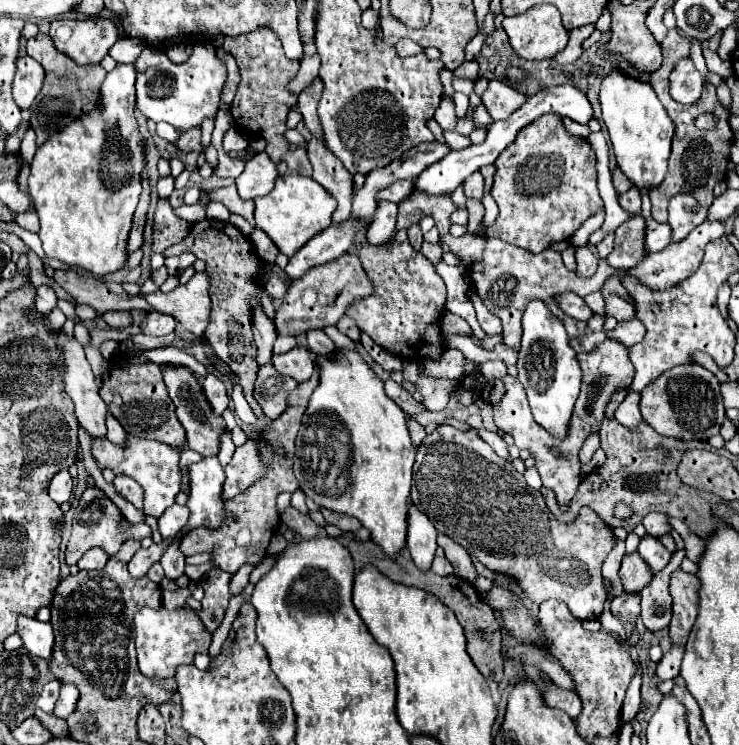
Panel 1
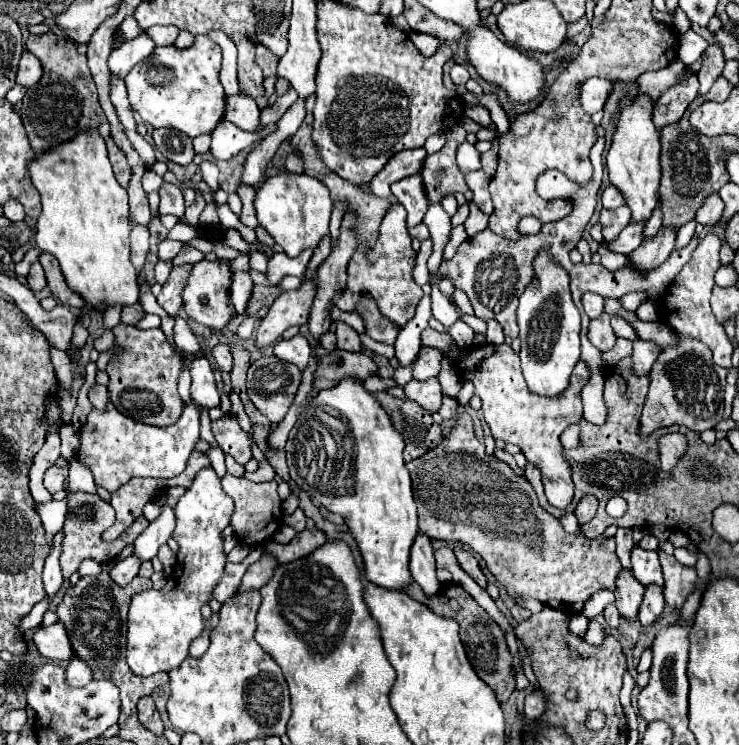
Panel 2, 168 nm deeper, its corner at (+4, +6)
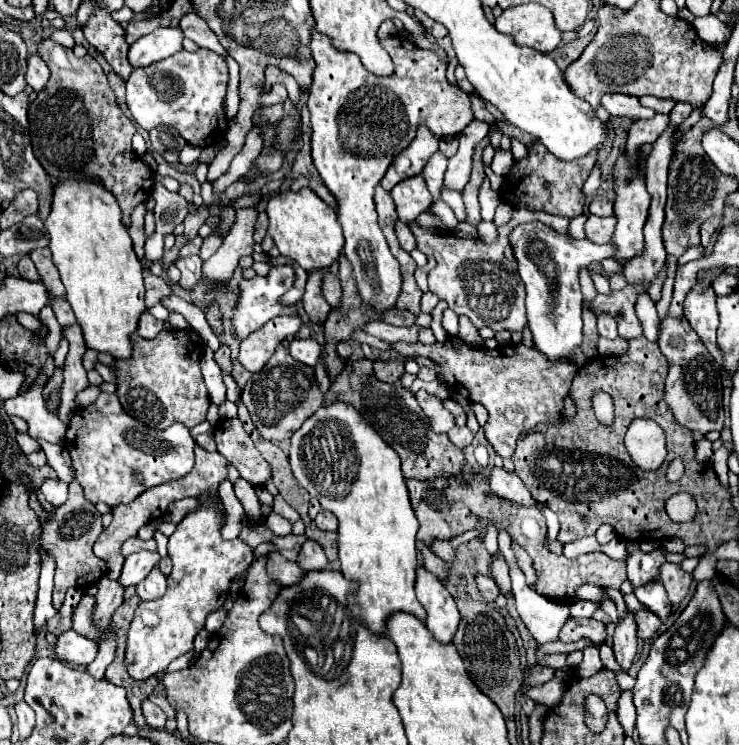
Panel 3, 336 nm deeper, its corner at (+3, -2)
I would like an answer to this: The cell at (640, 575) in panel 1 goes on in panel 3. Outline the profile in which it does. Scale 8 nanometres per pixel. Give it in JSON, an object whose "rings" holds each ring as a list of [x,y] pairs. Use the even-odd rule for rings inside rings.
{"rings":[[[626,610],[626,614],[618,620],[616,624],[616,632],[614,632],[614,656],[618,660],[618,664],[628,670],[634,654],[636,654],[636,644],[638,644],[638,632],[636,632],[636,620],[632,616],[632,612]]]}

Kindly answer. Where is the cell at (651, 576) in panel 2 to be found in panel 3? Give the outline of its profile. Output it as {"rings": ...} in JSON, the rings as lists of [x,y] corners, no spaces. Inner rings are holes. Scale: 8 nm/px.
{"rings":[[[656,580],[656,584],[648,584],[648,588],[636,588],[634,590],[636,598],[648,606],[654,614],[658,614],[662,620],[666,620],[670,616],[670,600],[668,600],[668,594],[664,592],[664,586],[660,584],[660,580]]]}

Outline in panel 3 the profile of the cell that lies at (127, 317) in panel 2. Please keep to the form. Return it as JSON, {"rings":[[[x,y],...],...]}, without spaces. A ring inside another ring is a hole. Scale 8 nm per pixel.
{"rings":[[[144,312],[142,316],[140,316],[140,322],[138,322],[138,330],[136,330],[136,334],[138,336],[142,336],[142,338],[154,338],[160,330],[162,330],[162,320],[156,320],[150,312]]]}

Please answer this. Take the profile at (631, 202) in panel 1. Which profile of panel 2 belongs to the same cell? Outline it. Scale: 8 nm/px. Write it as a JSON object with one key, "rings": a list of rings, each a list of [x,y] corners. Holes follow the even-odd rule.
{"rings":[[[611,184],[601,192],[601,204],[603,208],[619,208],[623,206],[623,196],[619,196],[619,192],[615,192],[615,188],[611,188]]]}

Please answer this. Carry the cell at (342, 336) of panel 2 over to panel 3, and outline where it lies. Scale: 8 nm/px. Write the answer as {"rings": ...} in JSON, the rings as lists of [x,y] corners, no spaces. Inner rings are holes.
{"rings":[[[360,358],[344,368],[340,376],[332,382],[332,388],[324,396],[324,404],[332,404],[336,400],[348,402],[358,408],[364,420],[374,426],[374,430],[382,436],[386,444],[390,444],[400,460],[404,478],[430,480],[436,476],[456,476],[462,472],[464,454],[458,446],[454,446],[446,434],[434,434],[428,424],[428,416],[424,416],[412,392],[408,392],[402,384],[382,384],[372,378],[372,362]]]}

